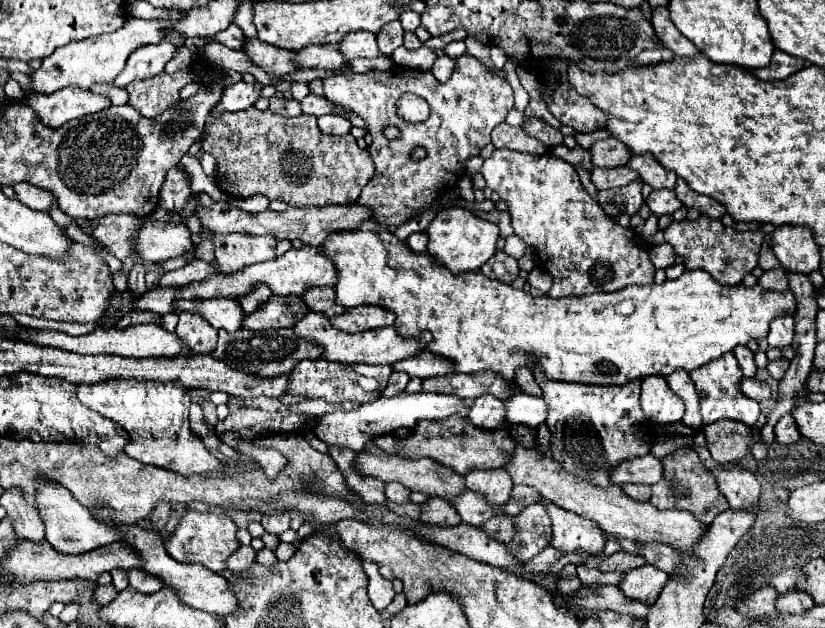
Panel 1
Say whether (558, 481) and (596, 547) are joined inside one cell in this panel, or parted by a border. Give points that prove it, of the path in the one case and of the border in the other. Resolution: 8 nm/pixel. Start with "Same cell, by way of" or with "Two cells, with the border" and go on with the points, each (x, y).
Two cells, with the border (541, 499), (556, 504), (556, 506), (564, 508), (564, 510), (574, 512), (574, 514), (582, 518), (597, 522), (597, 525), (609, 536)

